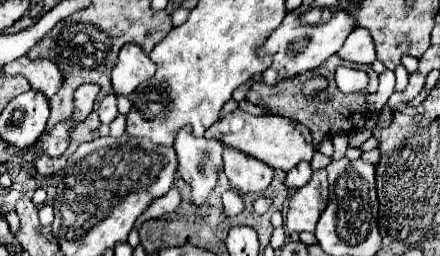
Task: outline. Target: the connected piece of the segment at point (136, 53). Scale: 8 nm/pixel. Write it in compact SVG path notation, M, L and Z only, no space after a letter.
M127 43L119 53L119 63L111 73L111 83L117 95L129 95L137 89L139 83L151 79L155 73L155 63L149 55L137 45Z

